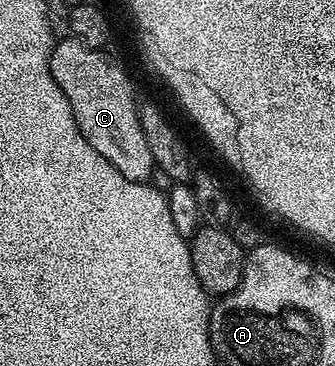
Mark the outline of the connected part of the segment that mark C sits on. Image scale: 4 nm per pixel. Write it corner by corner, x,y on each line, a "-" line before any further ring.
66,36
63,42
55,41
50,51
50,71
52,80
60,84
60,92
68,96
68,104
72,104
72,116
88,144
120,172
133,182
146,182
150,173
155,173
154,157
148,148
148,140
144,140
144,128
136,114
135,108
130,105
130,90
127,89
126,78
123,78
123,67
117,65
110,58
105,58
102,50
94,50
84,45
73,36

